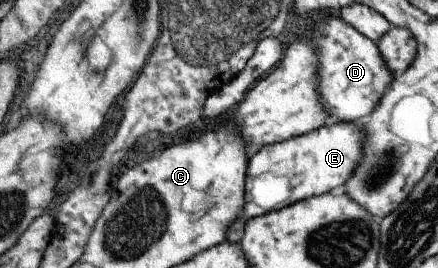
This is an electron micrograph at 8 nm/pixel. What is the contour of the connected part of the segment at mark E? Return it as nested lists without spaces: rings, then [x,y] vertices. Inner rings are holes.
[[[330,121],[319,129],[311,130],[309,133],[292,137],[271,145],[264,145],[250,153],[243,196],[243,209],[236,222],[231,224],[226,231],[225,241],[237,243],[242,236],[243,224],[252,217],[269,213],[291,205],[296,201],[318,196],[344,184],[347,178],[354,172],[355,166],[362,156],[362,145],[364,144],[364,133],[360,122],[337,122]]]

